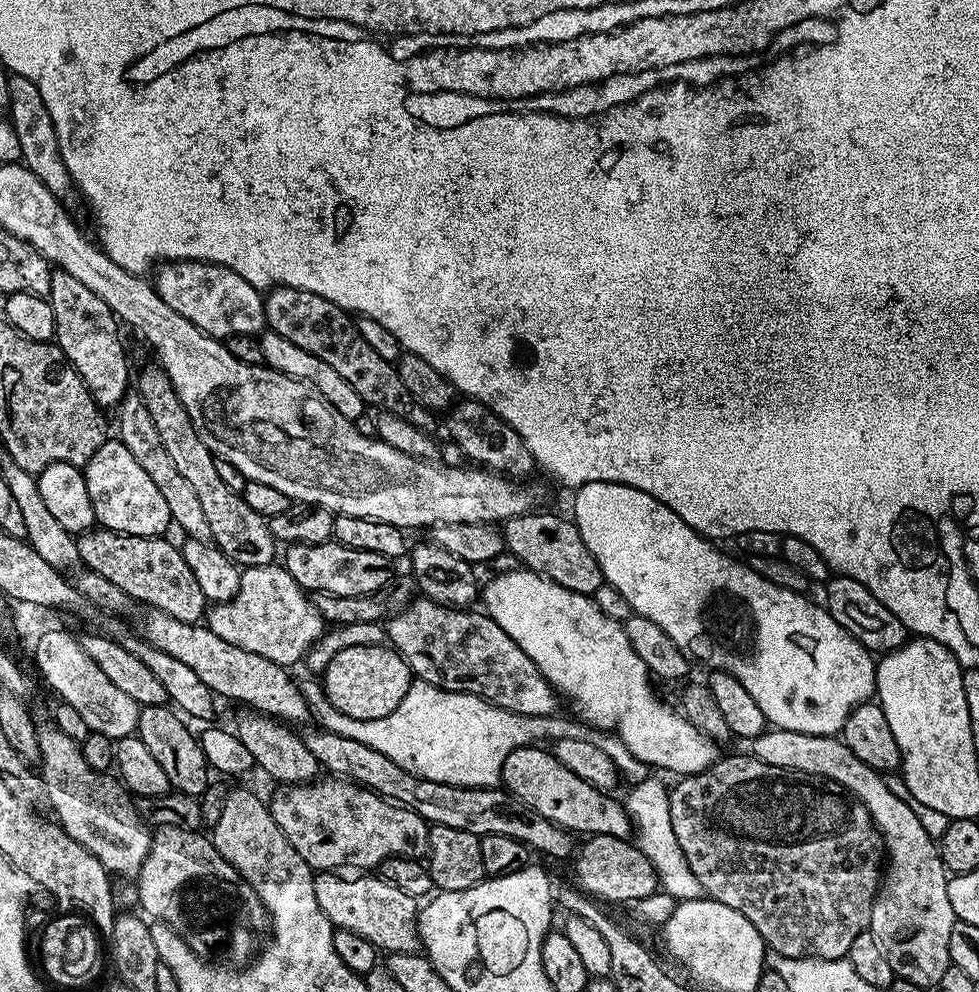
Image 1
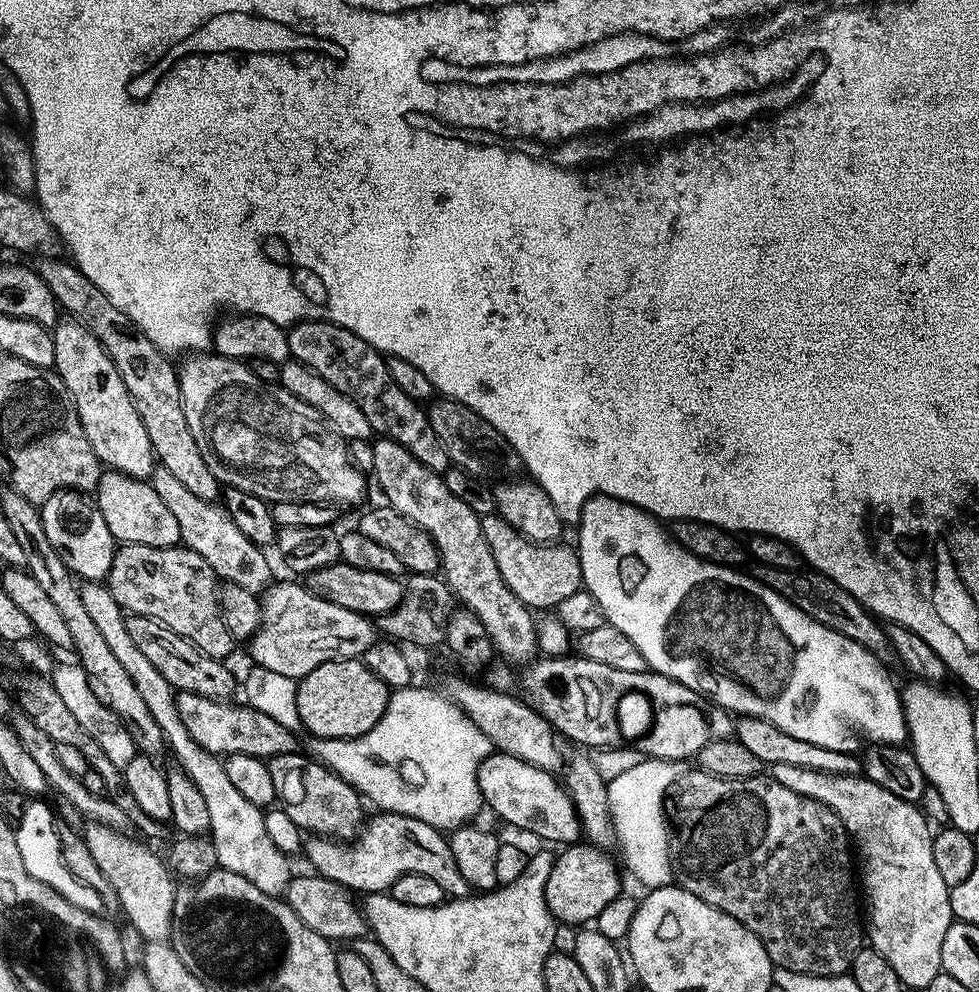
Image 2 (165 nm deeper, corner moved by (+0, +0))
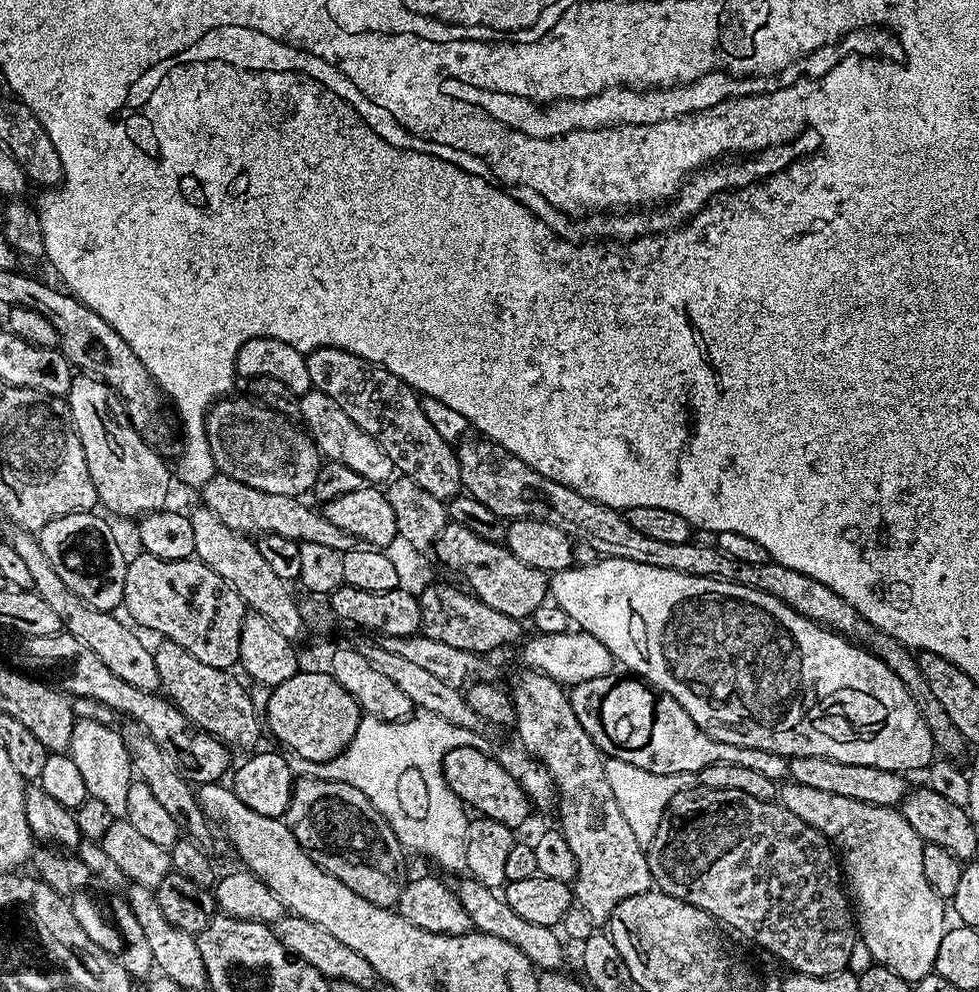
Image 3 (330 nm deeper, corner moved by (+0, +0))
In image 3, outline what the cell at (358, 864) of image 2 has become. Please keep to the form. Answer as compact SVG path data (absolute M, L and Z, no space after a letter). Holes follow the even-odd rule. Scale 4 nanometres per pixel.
M464 878L460 885L455 885L454 891L462 902L462 910L466 910L466 914L472 919L475 931L485 932L518 946L537 969L560 970L565 967L564 948L555 936L557 933L551 928L538 926L526 918L521 918L519 914L514 914L514 910L510 910L510 906L497 889L487 888L474 879Z

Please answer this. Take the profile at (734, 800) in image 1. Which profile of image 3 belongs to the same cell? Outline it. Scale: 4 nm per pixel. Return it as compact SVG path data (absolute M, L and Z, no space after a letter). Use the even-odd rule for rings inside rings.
M685 786L668 803L658 834L646 851L659 891L701 908L721 925L729 924L742 935L757 940L770 955L789 964L793 973L836 976L847 969L850 954L858 943L858 925L842 883L841 865L828 839L779 802L750 798L742 790Z

